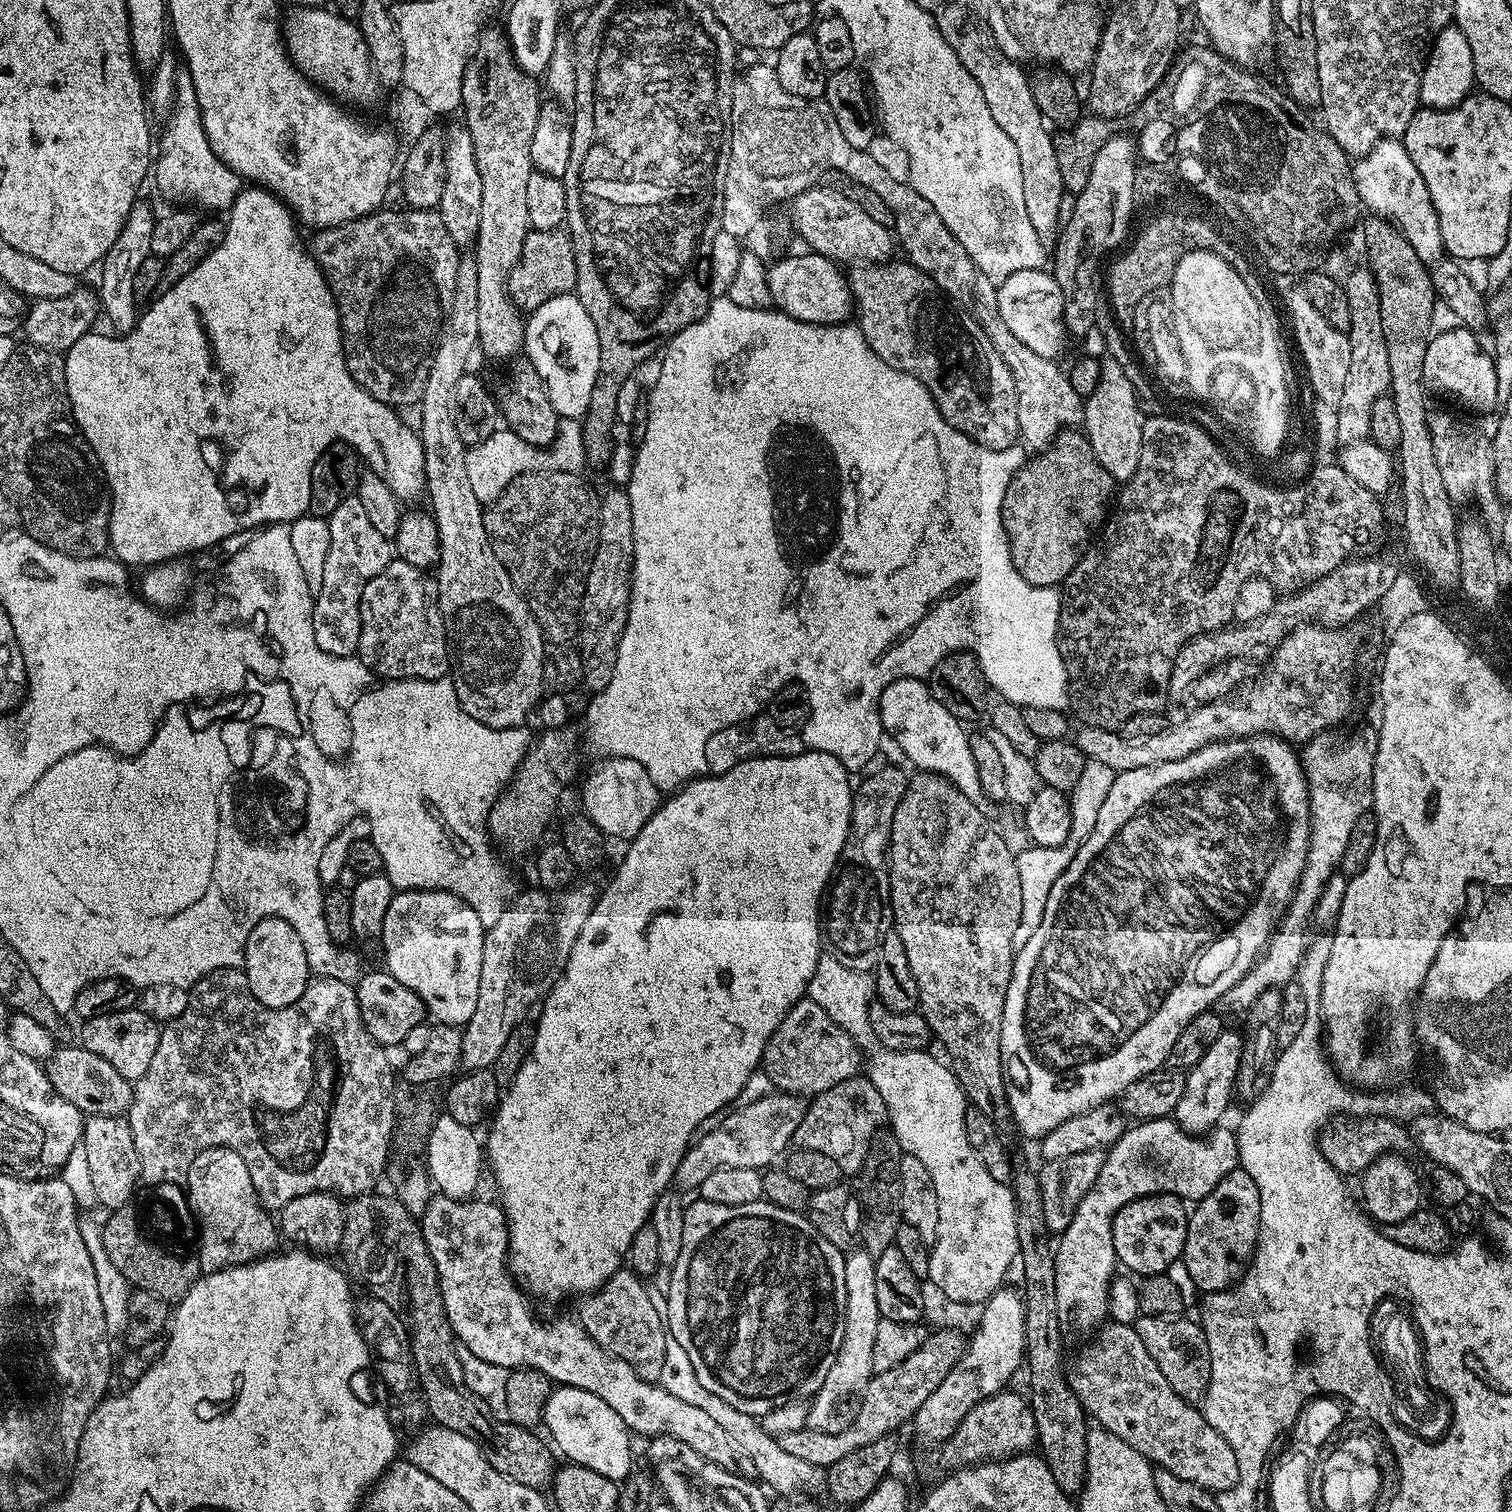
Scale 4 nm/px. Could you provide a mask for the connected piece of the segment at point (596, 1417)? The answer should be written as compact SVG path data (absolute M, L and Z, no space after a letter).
M553 1387L544 1407L542 1424L548 1427L551 1443L559 1455L561 1452L565 1456L565 1461L586 1466L617 1482L624 1481L633 1471L633 1437L622 1418L618 1418L618 1414L614 1414L598 1394L590 1394L590 1390L581 1388Z

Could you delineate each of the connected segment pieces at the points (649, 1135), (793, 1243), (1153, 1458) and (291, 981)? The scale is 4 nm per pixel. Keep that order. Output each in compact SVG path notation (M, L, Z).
M805 750L794 758L754 758L753 760L747 760L738 766L734 766L734 770L730 770L721 776L705 774L697 779L687 781L681 787L684 788L681 792L674 793L669 800L667 797L661 803L660 809L650 818L650 822L646 822L646 826L642 826L640 833L627 845L628 853L621 858L620 865L617 866L616 873L612 876L612 881L605 888L602 888L602 891L597 895L596 904L592 907L591 914L586 918L586 926L582 926L582 934L578 934L578 942L574 942L574 950L570 950L570 958L566 962L558 982L549 990L548 995L542 1001L542 1007L539 1009L539 1011L541 1010L540 1021L536 1024L536 1036L534 1032L530 1040L532 1053L525 1058L524 1065L517 1070L516 1081L509 1088L507 1085L506 1091L503 1093L502 1099L494 1115L491 1117L490 1125L492 1124L492 1129L488 1132L488 1140L486 1136L487 1167L488 1164L492 1167L492 1176L496 1179L497 1186L502 1191L509 1192L509 1204L506 1204L506 1212L510 1217L510 1255L508 1257L508 1266L512 1269L512 1275L516 1277L517 1281L533 1297L541 1296L544 1300L560 1300L563 1296L574 1295L575 1292L588 1292L587 1294L592 1294L599 1290L615 1272L621 1271L628 1255L630 1242L634 1242L634 1234L638 1234L638 1230L642 1230L649 1223L652 1207L655 1206L656 1199L664 1192L669 1191L676 1174L676 1168L680 1164L680 1158L693 1143L694 1135L692 1136L692 1132L697 1131L696 1133L699 1133L713 1117L723 1113L725 1109L735 1105L741 1099L739 1096L743 1094L744 1087L748 1084L748 1079L755 1072L758 1072L758 1069L761 1067L768 1039L772 1037L774 1030L778 1030L782 1018L786 1018L789 1010L797 1002L805 999L808 983L810 978L814 978L814 970L818 966L822 955L822 901L825 899L826 889L829 887L830 881L833 879L839 865L844 843L848 840L848 828L852 824L854 784L853 781L850 782L848 780L851 780L850 774L842 766L842 762L838 762L838 758L834 758L830 754L819 750Z
M699 1198L693 1200L693 1204L689 1203L684 1210L684 1221L682 1222L682 1254L678 1254L678 1262L674 1262L670 1266L672 1277L668 1280L666 1328L670 1333L671 1339L678 1341L678 1343L682 1345L682 1350L686 1350L686 1358L690 1358L690 1366L694 1368L694 1374L698 1378L698 1382L702 1382L702 1386L706 1390L710 1390L710 1394L722 1398L722 1402L730 1402L730 1406L734 1406L734 1410L742 1410L742 1414L750 1414L751 1416L759 1418L765 1416L768 1412L773 1412L778 1406L786 1406L787 1404L799 1401L801 1398L811 1398L815 1396L817 1390L822 1386L822 1382L826 1382L826 1374L830 1374L830 1366L834 1366L834 1358L838 1354L838 1346L842 1346L842 1330L844 1329L844 1319L846 1318L845 1253L838 1246L834 1246L834 1242L826 1242L826 1238L822 1238L822 1234L818 1234L818 1230L810 1223L807 1215L791 1212L777 1204L770 1204L763 1198L750 1202L749 1204L743 1204L742 1206L722 1206L718 1202L710 1202L709 1200L701 1200Z
M1131 1324L1108 1325L1096 1336L1093 1344L1088 1344L1080 1352L1076 1365L1067 1373L1070 1387L1076 1392L1085 1412L1099 1427L1110 1434L1118 1434L1122 1442L1126 1442L1146 1457L1156 1468L1165 1468L1178 1478L1186 1478L1195 1484L1202 1484L1209 1492L1219 1494L1238 1483L1238 1458L1234 1450L1230 1450L1230 1442L1208 1424L1208 1417L1195 1403L1183 1400L1162 1378L1162 1370L1154 1358L1150 1358L1150 1350L1146 1350L1146 1342L1136 1333Z
M274 916L260 920L251 930L244 947L242 968L254 998L271 1009L293 1005L305 993L312 976L300 934L290 922Z

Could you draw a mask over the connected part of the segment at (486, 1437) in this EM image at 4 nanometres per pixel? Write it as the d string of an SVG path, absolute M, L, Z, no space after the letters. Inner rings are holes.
M365 1194L347 1201L344 1237L340 1243L343 1263L353 1277L356 1275L368 1287L365 1289L371 1295L386 1302L386 1306L398 1314L402 1326L407 1328L408 1343L412 1345L410 1364L416 1367L427 1415L431 1419L433 1416L439 1427L470 1438L470 1442L482 1450L486 1462L514 1482L539 1489L551 1485L558 1467L557 1461L552 1461L553 1449L547 1443L544 1445L535 1431L493 1416L490 1406L464 1387L462 1362L458 1362L456 1349L458 1341L446 1318L434 1258L430 1258L417 1217L409 1213L395 1195L376 1195Z

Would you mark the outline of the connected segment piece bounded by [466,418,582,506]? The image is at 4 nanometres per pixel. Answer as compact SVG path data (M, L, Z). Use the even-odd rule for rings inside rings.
M564 418L560 421L560 429L556 435L556 441L548 445L547 449L535 448L527 444L518 434L514 434L507 426L497 427L496 431L490 434L490 438L481 440L468 448L466 454L466 475L470 478L470 486L474 490L474 498L482 505L490 505L503 496L506 486L514 482L523 472L533 470L547 470L550 472L573 471L572 464L572 432L579 433L582 424L576 418Z

